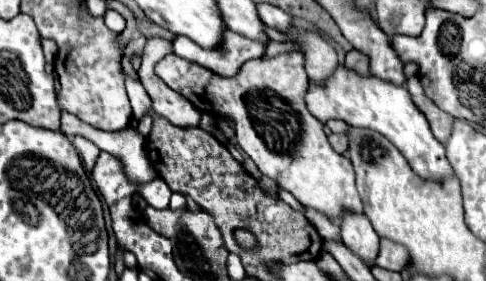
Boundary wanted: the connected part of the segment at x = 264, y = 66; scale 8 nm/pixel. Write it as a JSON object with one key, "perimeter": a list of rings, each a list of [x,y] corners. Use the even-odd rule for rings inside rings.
{"perimeter":[[[287,52],[267,60],[249,60],[233,78],[213,74],[175,54],[167,54],[155,66],[155,72],[169,88],[185,98],[187,92],[191,92],[211,102],[213,114],[233,116],[237,144],[257,164],[263,176],[273,178],[279,188],[291,192],[303,206],[321,212],[331,222],[339,222],[343,212],[363,212],[351,160],[333,150],[323,130],[325,124],[307,110],[305,94],[309,80],[305,74],[305,56],[301,52]]]}

